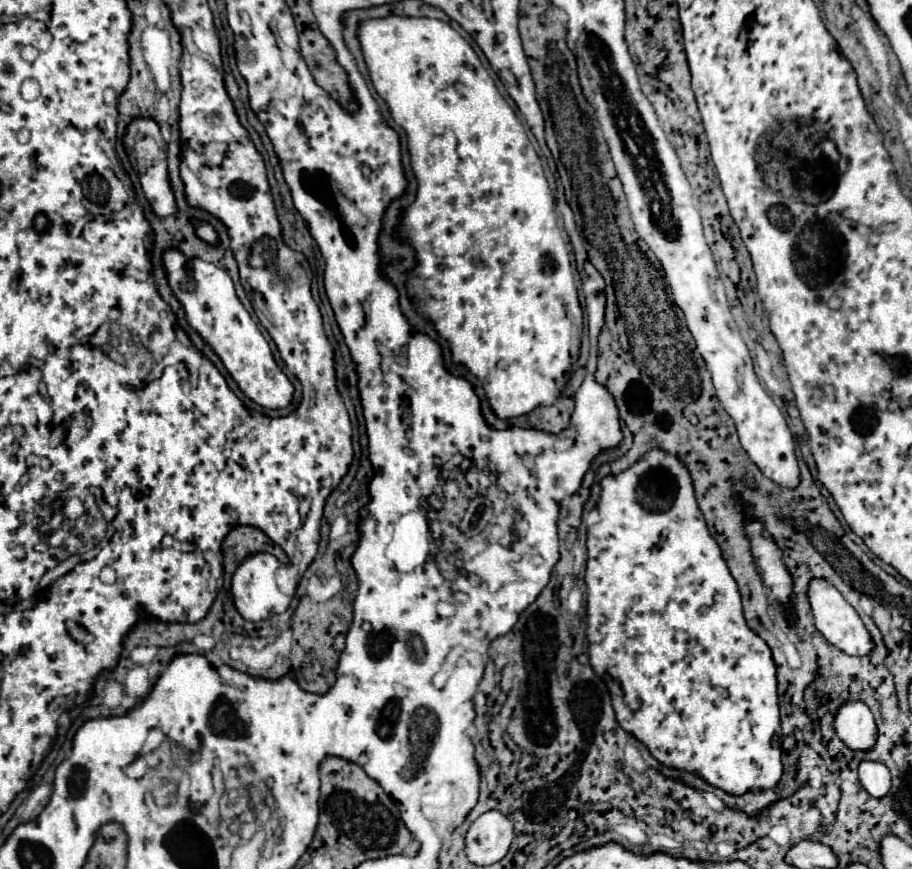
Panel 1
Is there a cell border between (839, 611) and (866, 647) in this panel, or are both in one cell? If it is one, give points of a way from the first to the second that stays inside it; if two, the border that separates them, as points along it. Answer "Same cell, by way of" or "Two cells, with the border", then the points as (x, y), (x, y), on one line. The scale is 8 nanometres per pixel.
Same cell, by way of (859, 633)

